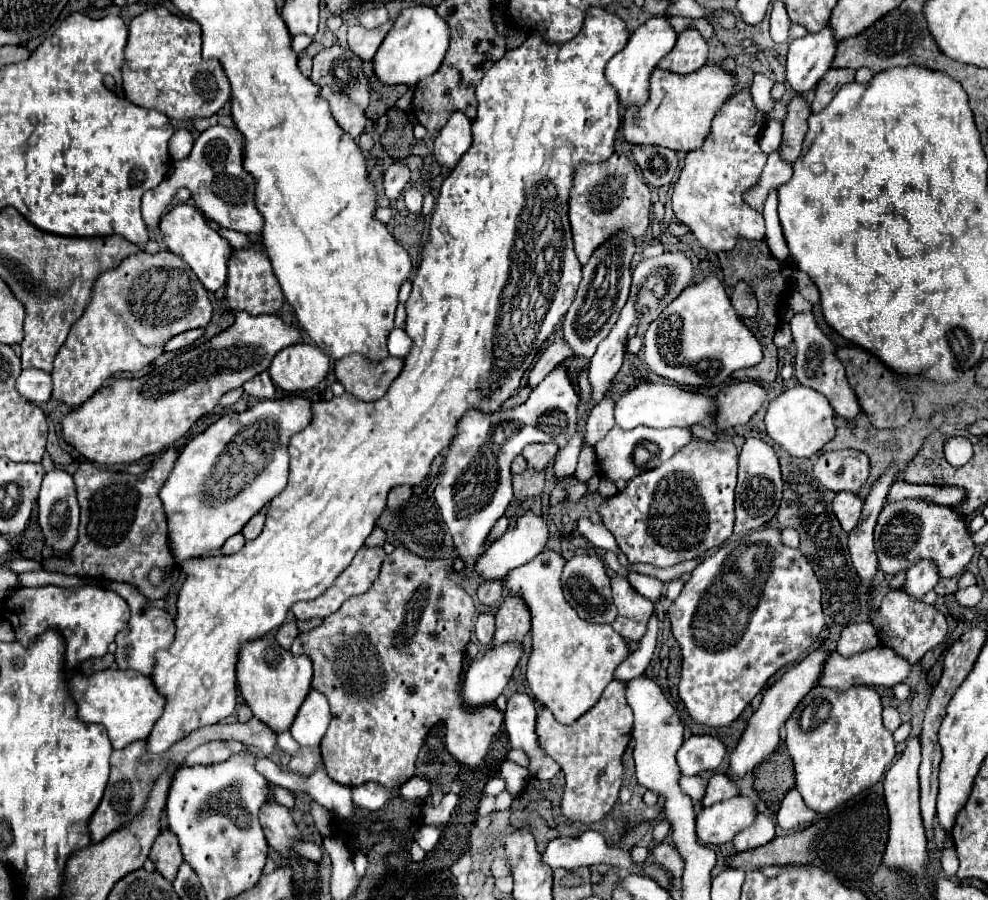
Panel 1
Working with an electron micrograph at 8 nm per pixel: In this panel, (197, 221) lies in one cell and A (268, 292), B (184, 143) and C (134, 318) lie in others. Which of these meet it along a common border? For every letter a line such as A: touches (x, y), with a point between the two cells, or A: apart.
A: touches (227, 266)
B: apart
C: touches (188, 265)

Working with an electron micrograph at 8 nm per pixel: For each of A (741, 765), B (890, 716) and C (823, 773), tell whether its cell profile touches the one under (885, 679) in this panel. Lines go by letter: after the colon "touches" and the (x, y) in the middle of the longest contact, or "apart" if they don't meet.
A: touches (821, 668)
B: apart
C: touches (845, 689)

